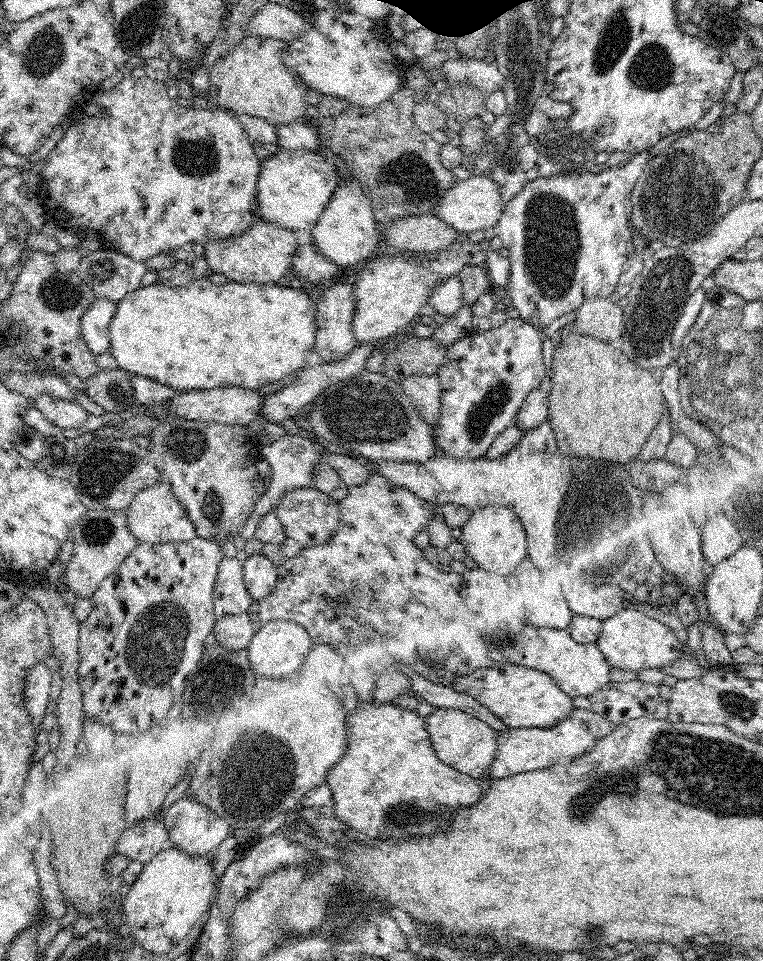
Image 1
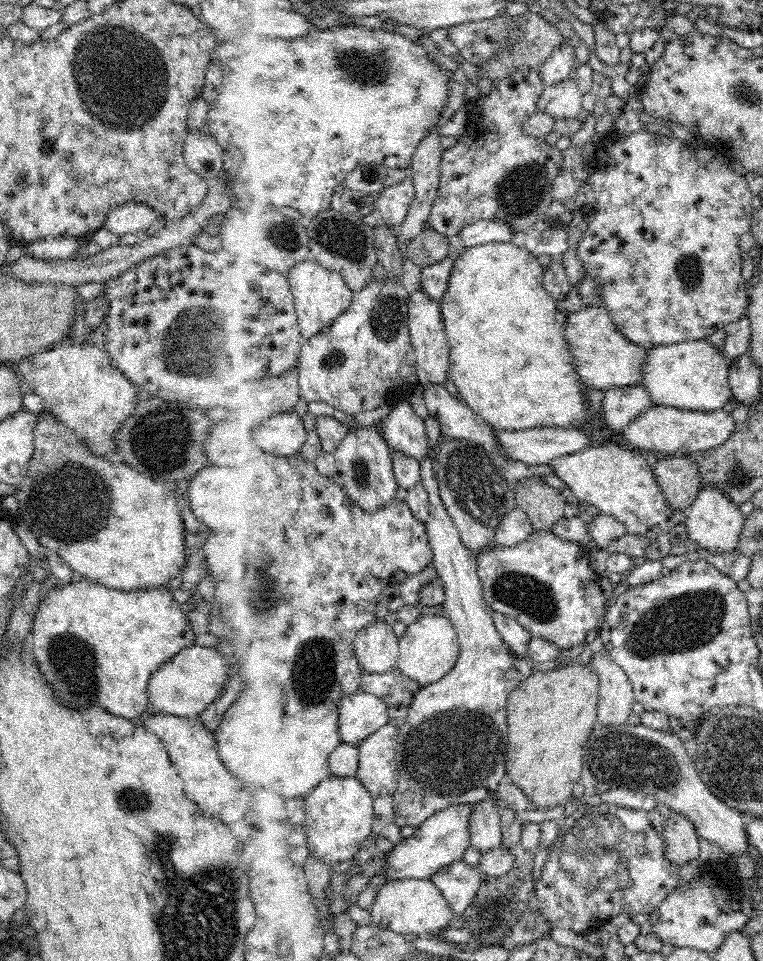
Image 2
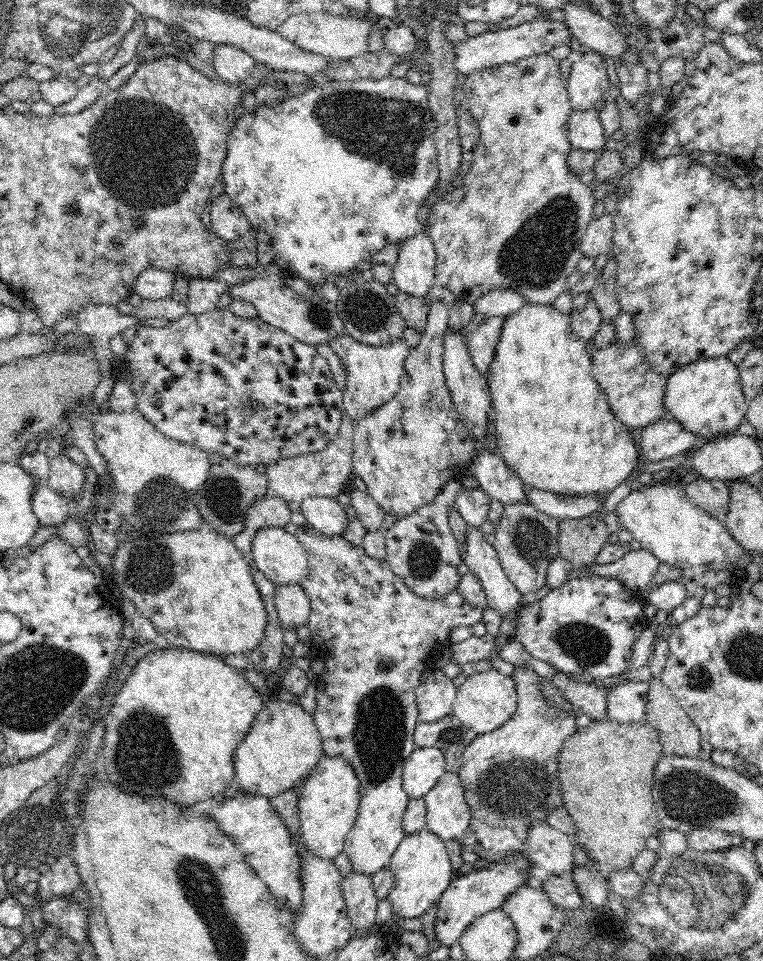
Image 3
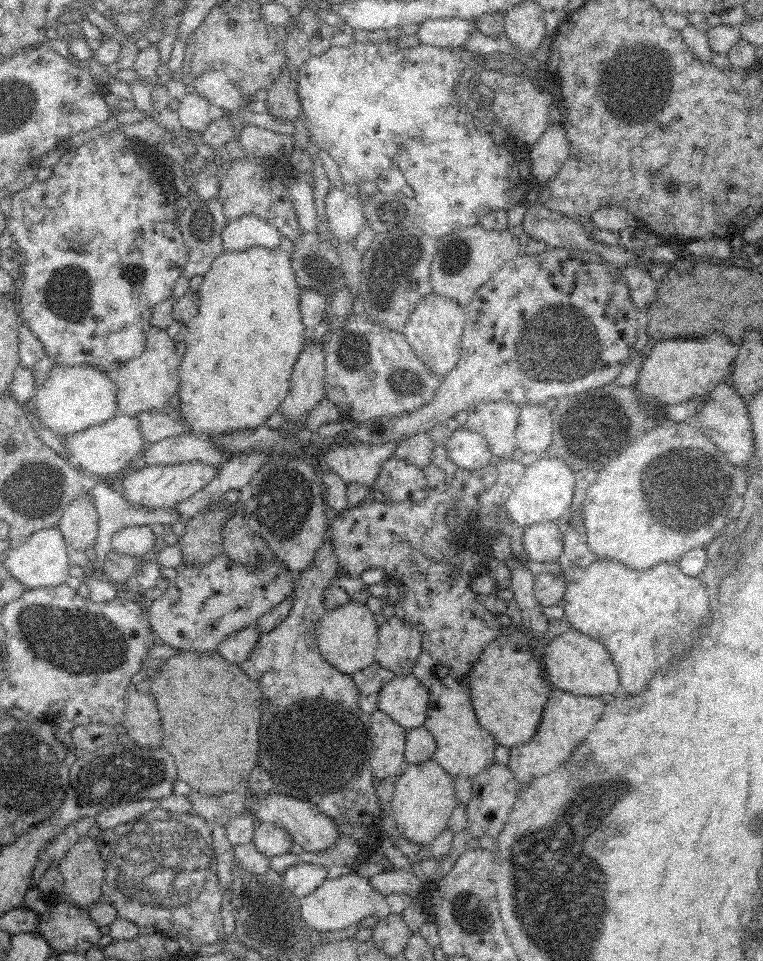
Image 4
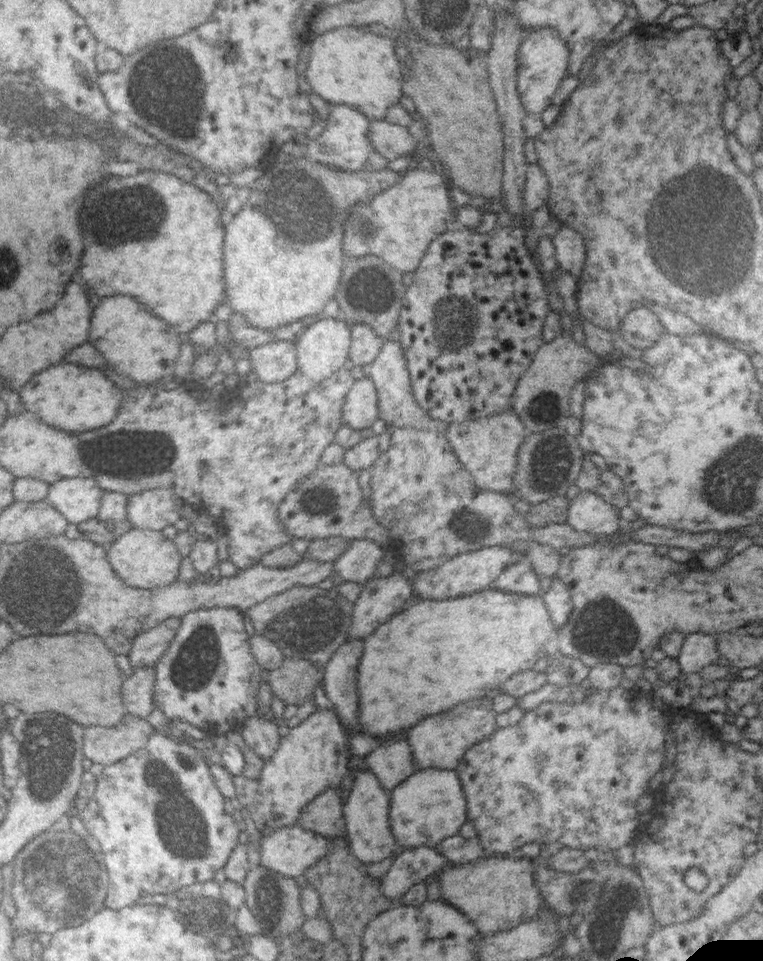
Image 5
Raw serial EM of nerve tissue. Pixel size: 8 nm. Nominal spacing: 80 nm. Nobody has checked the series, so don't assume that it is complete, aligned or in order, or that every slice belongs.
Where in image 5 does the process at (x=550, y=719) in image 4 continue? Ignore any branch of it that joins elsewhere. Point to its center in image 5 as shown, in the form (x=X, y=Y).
(x=24, y=350)

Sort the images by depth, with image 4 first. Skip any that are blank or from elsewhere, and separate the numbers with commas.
4, 1, 2, 5, 3

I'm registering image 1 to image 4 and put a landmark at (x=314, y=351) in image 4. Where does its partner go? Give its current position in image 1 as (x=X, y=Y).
(x=199, y=405)

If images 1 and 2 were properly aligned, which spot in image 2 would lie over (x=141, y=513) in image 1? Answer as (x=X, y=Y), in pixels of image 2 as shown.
(x=319, y=282)

